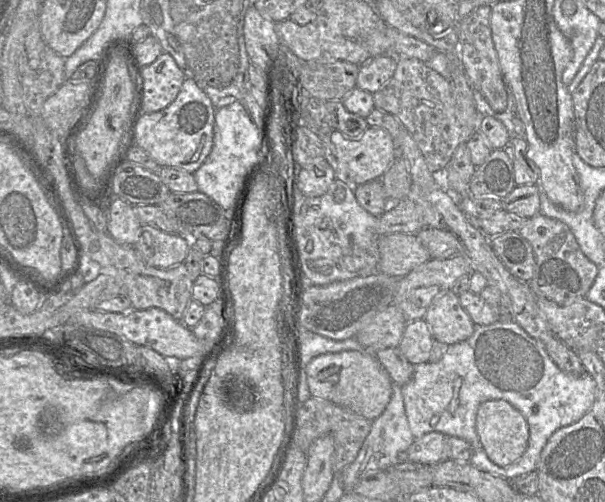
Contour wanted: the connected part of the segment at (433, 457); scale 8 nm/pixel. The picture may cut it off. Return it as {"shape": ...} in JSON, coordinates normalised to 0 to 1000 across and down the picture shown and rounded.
{"shape":[[[711,861],[686,875],[673,898],[673,914],[699,924],[721,924],[742,914],[742,869]]]}

